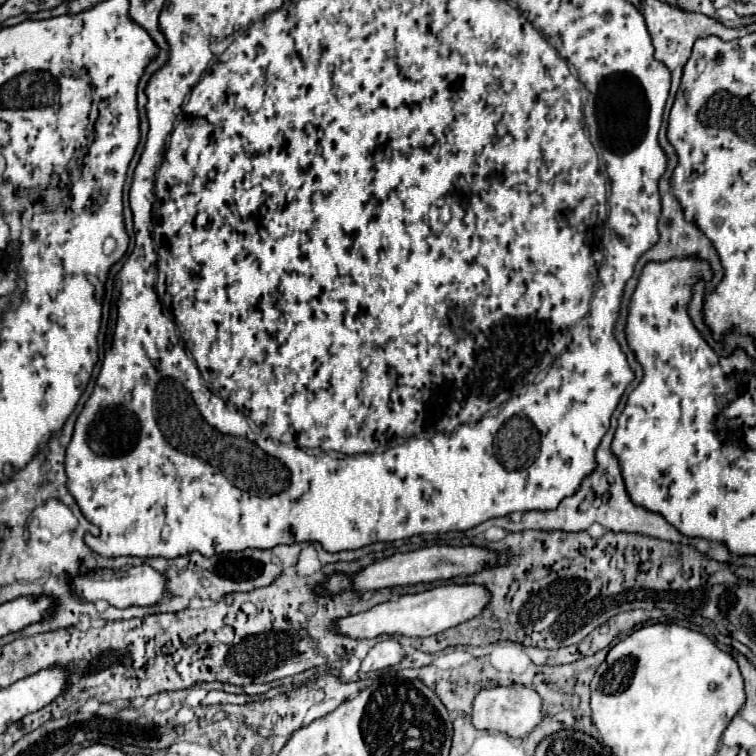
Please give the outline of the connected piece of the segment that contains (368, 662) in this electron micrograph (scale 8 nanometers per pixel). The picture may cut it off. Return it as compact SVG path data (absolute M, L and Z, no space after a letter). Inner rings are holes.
M383 640L375 644L369 654L361 662L361 672L373 672L383 670L399 664L403 660L403 650L397 640Z

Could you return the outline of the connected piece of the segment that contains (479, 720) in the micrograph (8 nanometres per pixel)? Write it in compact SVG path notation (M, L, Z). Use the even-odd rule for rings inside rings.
M521 684L495 686L489 690L481 690L473 702L473 726L477 730L505 732L507 736L523 738L529 732L533 732L541 720L543 720L543 700L529 686L521 686Z

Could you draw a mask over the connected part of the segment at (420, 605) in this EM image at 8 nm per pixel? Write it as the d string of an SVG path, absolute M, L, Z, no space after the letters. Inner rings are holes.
M447 584L437 586L433 590L425 590L419 594L407 594L393 598L385 604L373 606L367 612L341 618L337 622L337 632L351 636L351 638L375 638L381 634L401 634L409 638L421 638L421 636L435 636L447 628L453 628L461 622L467 622L483 612L483 606L487 606L487 590L479 584Z

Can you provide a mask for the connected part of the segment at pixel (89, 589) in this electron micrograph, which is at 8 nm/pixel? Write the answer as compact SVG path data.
M133 566L127 570L97 570L95 574L85 574L83 578L75 578L75 590L79 590L79 598L87 602L107 600L115 608L129 606L155 606L167 598L165 576L151 566Z

